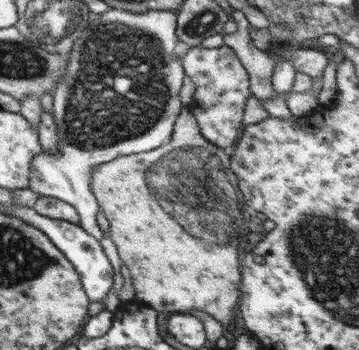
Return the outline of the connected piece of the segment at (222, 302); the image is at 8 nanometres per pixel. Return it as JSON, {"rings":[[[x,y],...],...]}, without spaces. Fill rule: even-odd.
{"rings":[[[160,147],[147,152],[118,156],[112,159],[112,161],[97,165],[93,169],[91,191],[97,199],[102,213],[104,213],[106,219],[109,221],[110,238],[117,247],[120,259],[130,271],[136,299],[142,301],[144,305],[155,309],[157,312],[192,313],[192,311],[198,310],[212,316],[216,321],[222,323],[222,325],[234,325],[236,319],[239,317],[237,305],[240,297],[239,285],[241,284],[242,268],[242,265],[238,263],[238,255],[240,255],[238,251],[242,251],[241,246],[242,241],[245,239],[245,231],[258,234],[260,229],[250,227],[250,219],[248,219],[248,217],[244,218],[245,213],[241,212],[242,204],[240,203],[240,194],[242,194],[242,191],[240,190],[240,186],[238,186],[236,174],[224,173],[224,167],[222,167],[222,163],[216,159],[216,155],[214,155],[214,159],[210,159],[210,157],[212,157],[212,153],[210,153],[206,147],[182,147],[182,149],[170,151],[170,153],[166,151],[162,159],[160,159]],[[176,221],[180,221],[180,225],[192,225],[192,229],[188,229],[188,233],[196,233],[196,237],[201,237],[210,244],[220,245],[206,245],[202,239],[196,239],[196,237],[188,235]]]}

